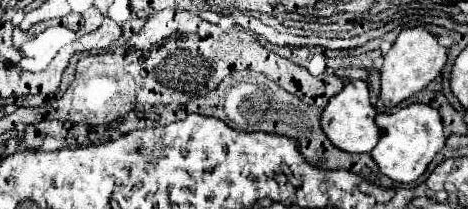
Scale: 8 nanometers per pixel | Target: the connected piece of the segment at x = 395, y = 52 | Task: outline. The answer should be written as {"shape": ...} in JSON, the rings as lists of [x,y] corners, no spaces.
{"shape":[[[423,26],[407,28],[403,30],[391,50],[383,56],[383,66],[381,66],[381,96],[377,100],[377,110],[393,108],[399,102],[411,98],[413,94],[425,90],[441,72],[443,66],[447,64],[447,48],[439,44],[437,36],[429,32]]]}

